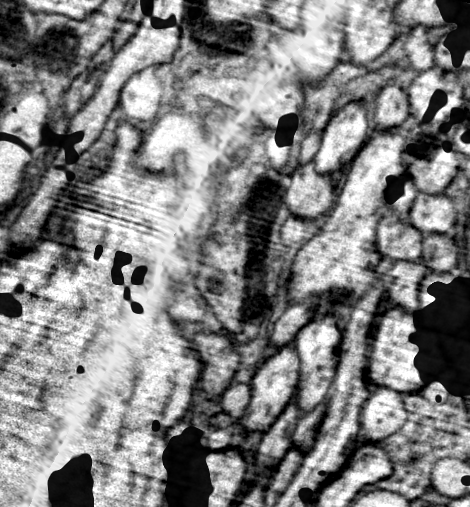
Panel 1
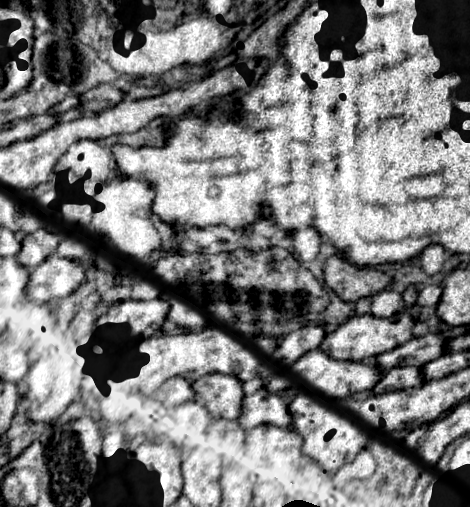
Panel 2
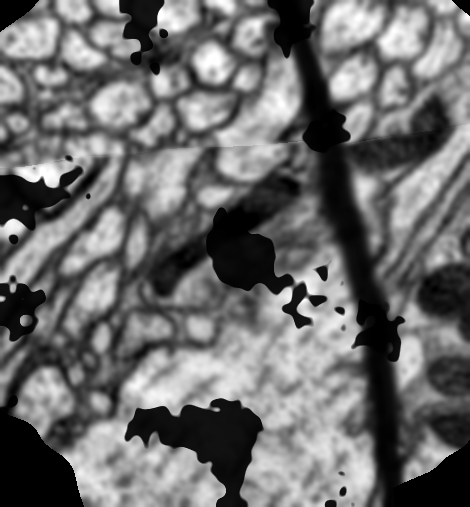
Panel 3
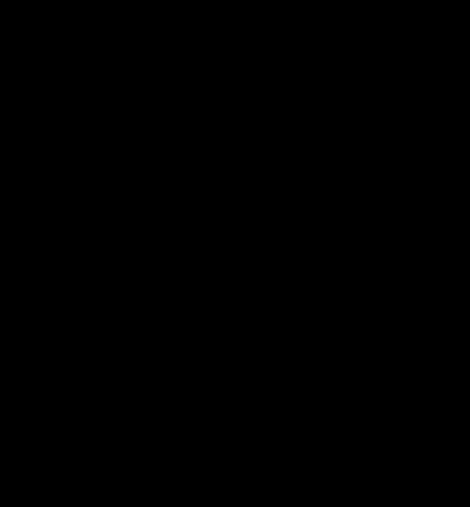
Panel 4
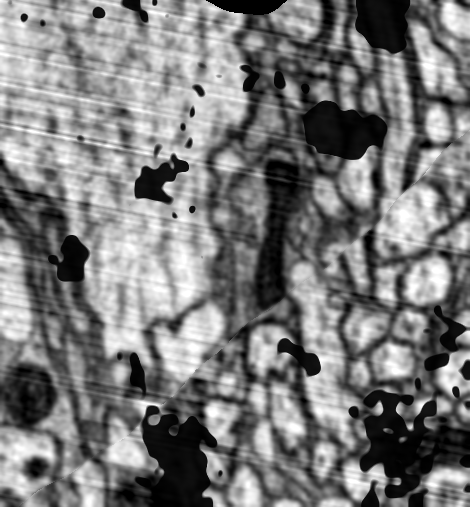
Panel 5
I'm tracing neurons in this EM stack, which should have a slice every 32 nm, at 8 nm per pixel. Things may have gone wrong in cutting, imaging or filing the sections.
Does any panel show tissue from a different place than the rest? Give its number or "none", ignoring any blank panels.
none

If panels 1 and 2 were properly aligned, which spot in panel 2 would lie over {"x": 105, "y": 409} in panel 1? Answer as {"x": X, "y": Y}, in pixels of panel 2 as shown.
{"x": 423, "y": 181}

